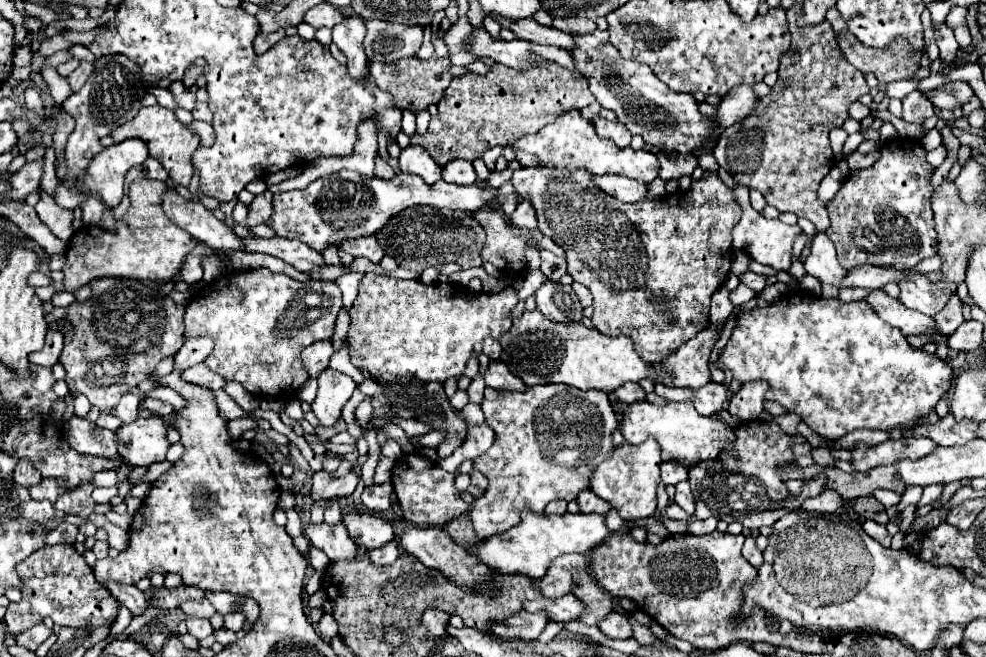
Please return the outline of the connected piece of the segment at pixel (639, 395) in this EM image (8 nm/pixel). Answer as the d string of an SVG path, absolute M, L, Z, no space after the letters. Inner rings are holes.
M623 383L621 387L617 387L613 391L613 395L619 403L627 403L627 405L631 405L635 401L645 401L645 391L639 383Z

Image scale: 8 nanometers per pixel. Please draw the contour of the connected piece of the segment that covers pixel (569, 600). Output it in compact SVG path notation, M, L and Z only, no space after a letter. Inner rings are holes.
M569 593L569 595L561 597L561 599L547 599L547 597L543 597L539 601L525 601L523 609L529 611L529 613L535 613L537 609L545 609L551 621L567 623L567 621L577 621L579 615L583 613L585 605L573 593Z

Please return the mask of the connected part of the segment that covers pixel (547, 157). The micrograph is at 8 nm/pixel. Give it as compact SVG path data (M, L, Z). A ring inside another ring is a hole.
M569 111L557 117L553 123L545 125L541 131L521 137L511 145L513 149L523 149L527 153L535 153L543 165L557 165L567 169L585 167L593 175L625 175L633 177L637 181L651 183L659 175L659 161L655 153L651 151L635 151L635 149L617 149L615 145L609 145L609 141L597 137L595 127L591 121L587 121L579 111Z

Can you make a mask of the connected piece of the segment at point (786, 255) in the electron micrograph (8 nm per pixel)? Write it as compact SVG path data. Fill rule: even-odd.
M735 187L733 189L737 203L743 209L743 217L737 223L737 229L733 231L733 245L735 249L745 249L757 263L769 265L777 271L787 271L791 267L791 257L793 257L793 243L795 239L803 233L799 225L785 225L779 219L767 219L761 213L757 213L751 203L749 203L749 189L747 187Z

